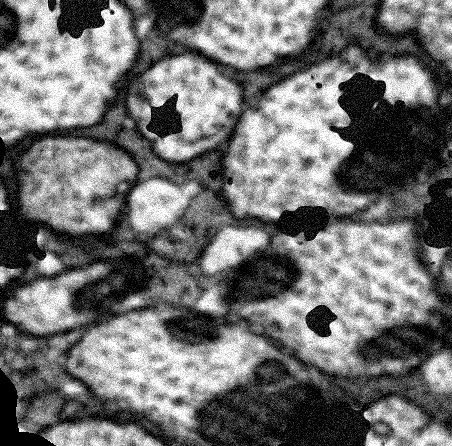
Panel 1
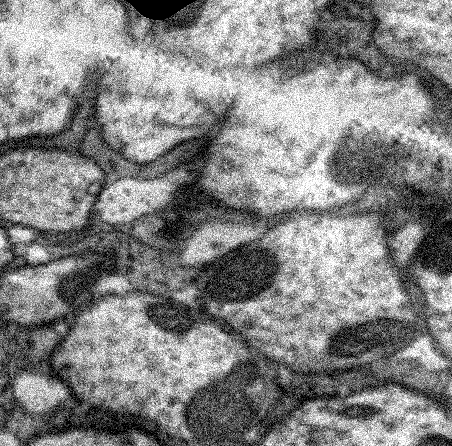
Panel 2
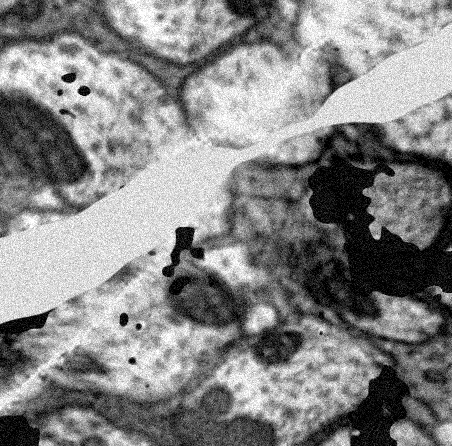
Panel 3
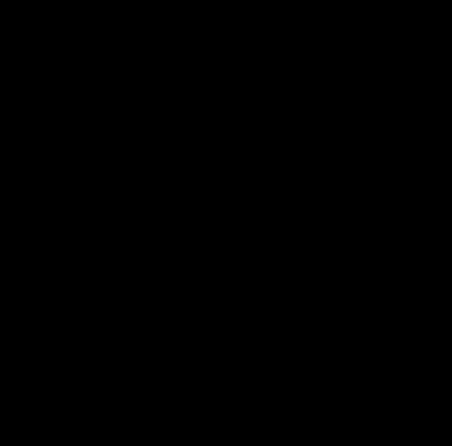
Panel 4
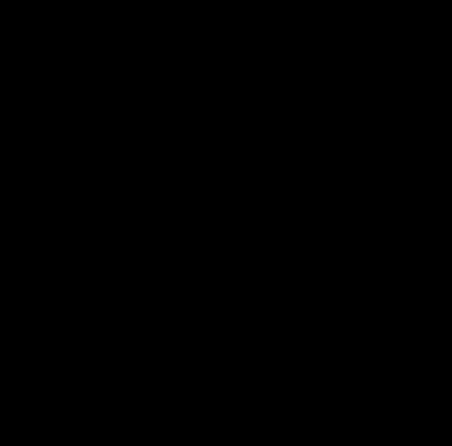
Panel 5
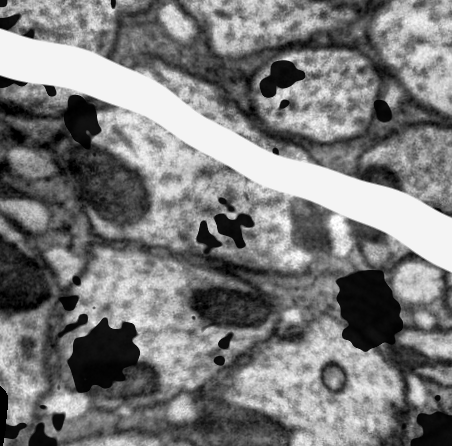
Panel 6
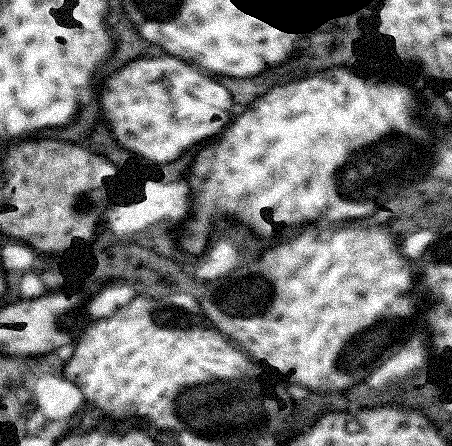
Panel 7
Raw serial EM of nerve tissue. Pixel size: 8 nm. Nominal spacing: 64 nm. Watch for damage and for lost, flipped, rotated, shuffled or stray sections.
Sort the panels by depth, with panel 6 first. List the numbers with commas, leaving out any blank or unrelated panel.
6, 7, 2, 1, 3

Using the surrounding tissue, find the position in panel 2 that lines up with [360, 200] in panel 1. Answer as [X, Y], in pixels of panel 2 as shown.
[356, 186]

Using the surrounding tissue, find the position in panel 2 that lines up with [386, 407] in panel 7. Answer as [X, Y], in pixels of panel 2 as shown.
[382, 393]

